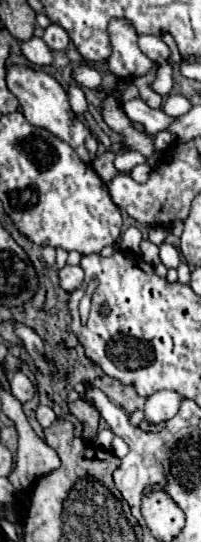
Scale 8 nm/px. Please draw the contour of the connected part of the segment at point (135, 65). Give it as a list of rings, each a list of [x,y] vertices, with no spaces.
[[[111,20],[109,36],[111,36],[113,52],[107,64],[109,64],[109,70],[119,80],[129,80],[133,76],[141,76],[149,72],[153,62],[139,50],[137,32],[129,28],[127,20]]]

